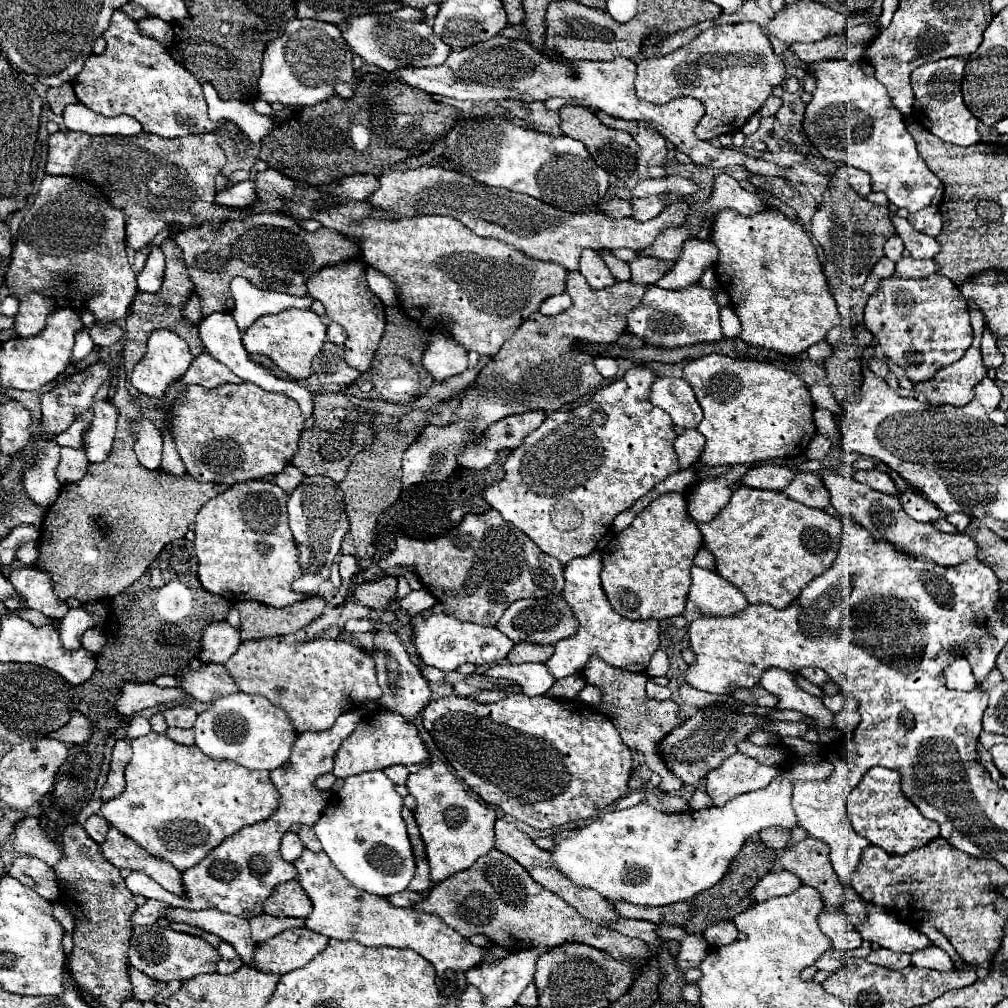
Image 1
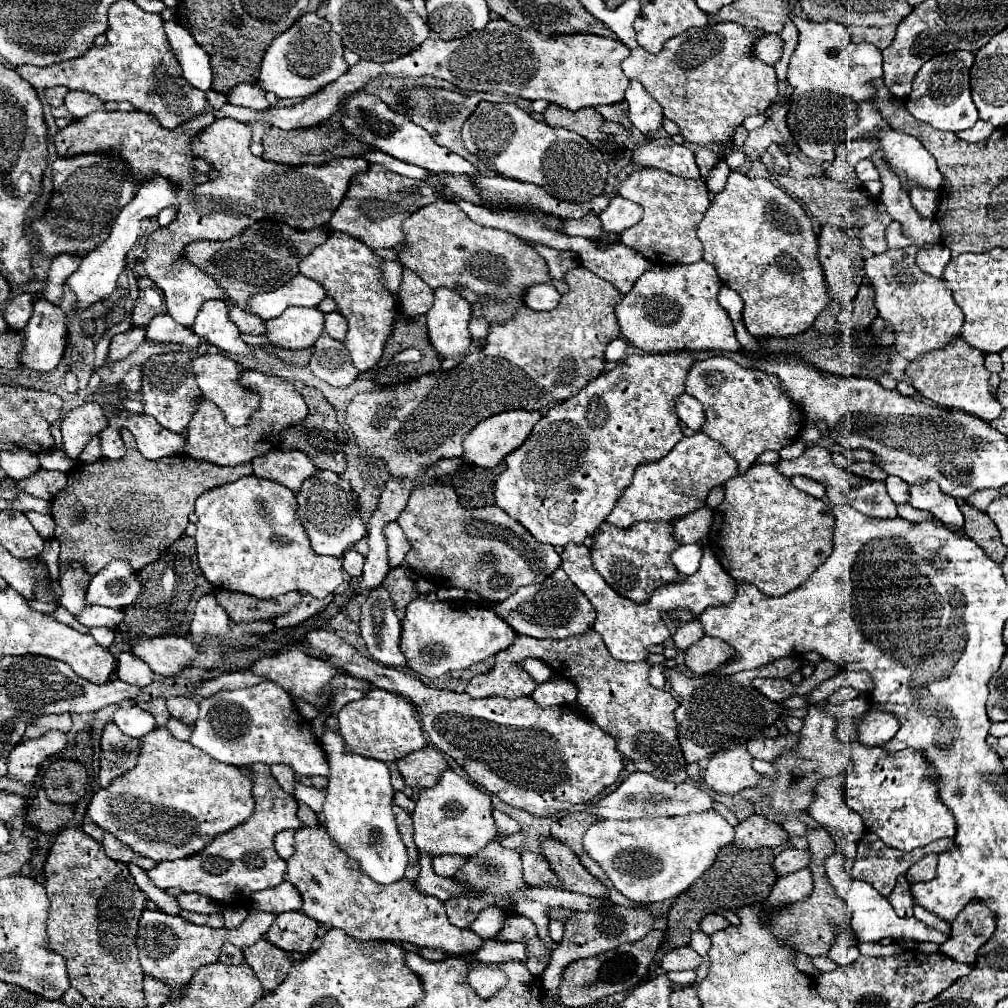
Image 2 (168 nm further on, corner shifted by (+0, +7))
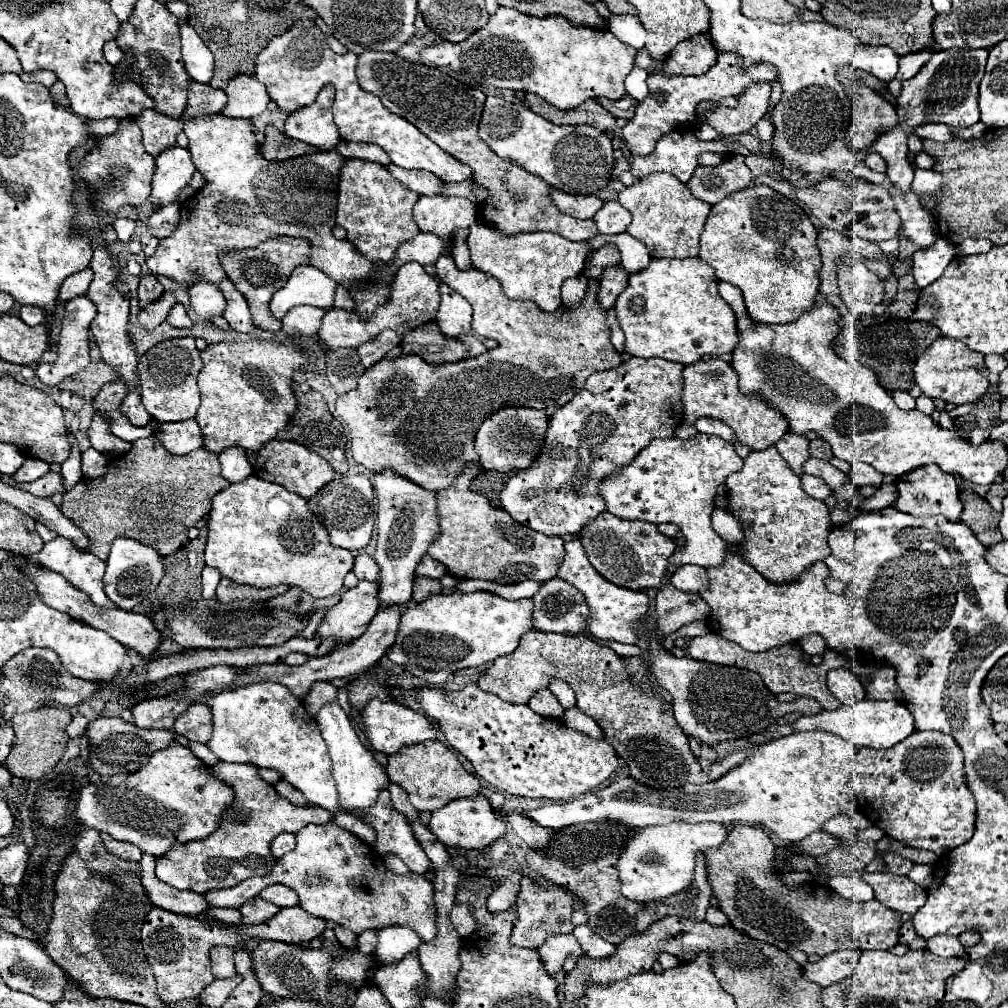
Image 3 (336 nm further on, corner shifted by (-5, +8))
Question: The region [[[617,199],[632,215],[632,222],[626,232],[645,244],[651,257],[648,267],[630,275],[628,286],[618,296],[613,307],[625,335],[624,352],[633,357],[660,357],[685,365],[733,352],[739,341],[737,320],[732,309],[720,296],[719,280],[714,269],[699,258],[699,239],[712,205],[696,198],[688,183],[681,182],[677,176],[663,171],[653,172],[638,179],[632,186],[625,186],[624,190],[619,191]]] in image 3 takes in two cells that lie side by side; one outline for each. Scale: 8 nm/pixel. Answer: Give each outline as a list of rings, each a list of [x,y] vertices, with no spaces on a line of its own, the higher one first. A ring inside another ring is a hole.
[[[653,172],[638,179],[632,186],[625,186],[624,190],[619,191],[617,199],[632,215],[626,232],[645,244],[651,259],[699,257],[699,239],[712,205],[696,198],[688,183],[681,182],[668,172]]]
[[[699,257],[651,259],[648,267],[630,275],[628,286],[616,299],[613,310],[625,335],[624,352],[633,357],[660,357],[691,365],[703,358],[733,352],[738,346],[738,327],[734,312],[720,296],[719,280],[714,269]]]

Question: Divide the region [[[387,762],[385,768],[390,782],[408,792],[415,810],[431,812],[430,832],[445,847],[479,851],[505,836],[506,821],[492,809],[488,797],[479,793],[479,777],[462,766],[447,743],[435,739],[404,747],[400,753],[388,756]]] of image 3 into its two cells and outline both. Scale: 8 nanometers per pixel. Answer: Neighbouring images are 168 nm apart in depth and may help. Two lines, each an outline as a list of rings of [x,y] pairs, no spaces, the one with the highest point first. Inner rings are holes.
[[[438,740],[412,747],[404,747],[398,754],[388,756],[385,768],[391,783],[399,784],[408,792],[412,806],[419,812],[433,812],[456,798],[470,798],[480,792],[480,781],[458,760],[456,752]]]
[[[478,793],[470,798],[456,798],[431,812],[429,829],[445,847],[464,850],[484,850],[495,840],[505,836],[506,821],[492,809],[487,796]]]

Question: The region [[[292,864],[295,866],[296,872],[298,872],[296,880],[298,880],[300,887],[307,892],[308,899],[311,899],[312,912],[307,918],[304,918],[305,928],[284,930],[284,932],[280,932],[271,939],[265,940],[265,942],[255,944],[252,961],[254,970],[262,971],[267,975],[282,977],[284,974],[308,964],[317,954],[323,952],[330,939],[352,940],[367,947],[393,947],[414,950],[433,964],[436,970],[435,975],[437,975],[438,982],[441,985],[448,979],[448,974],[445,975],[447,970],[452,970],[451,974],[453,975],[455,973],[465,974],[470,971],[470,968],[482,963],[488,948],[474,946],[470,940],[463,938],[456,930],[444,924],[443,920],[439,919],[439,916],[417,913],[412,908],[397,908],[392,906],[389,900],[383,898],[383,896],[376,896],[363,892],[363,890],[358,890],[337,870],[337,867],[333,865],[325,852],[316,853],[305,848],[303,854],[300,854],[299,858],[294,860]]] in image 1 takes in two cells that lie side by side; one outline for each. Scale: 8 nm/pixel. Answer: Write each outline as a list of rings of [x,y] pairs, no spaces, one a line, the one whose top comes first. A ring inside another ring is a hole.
[[[305,848],[303,854],[300,854],[299,858],[294,860],[292,864],[295,866],[296,872],[298,872],[296,880],[298,880],[300,887],[307,892],[308,899],[311,899],[312,912],[307,918],[304,918],[304,925],[309,930],[324,934],[329,939],[352,940],[367,947],[393,947],[414,950],[433,964],[436,970],[435,975],[437,975],[438,982],[441,985],[448,979],[448,974],[445,975],[447,970],[452,970],[451,974],[453,975],[455,973],[465,974],[470,971],[470,968],[482,963],[488,948],[474,946],[470,940],[463,938],[456,930],[444,924],[439,916],[417,913],[412,908],[397,908],[392,906],[389,900],[383,898],[383,896],[376,896],[358,890],[337,870],[337,867],[333,865],[325,852],[316,853]]]
[[[291,928],[254,945],[252,967],[267,975],[284,976],[313,960],[329,938],[309,928]]]

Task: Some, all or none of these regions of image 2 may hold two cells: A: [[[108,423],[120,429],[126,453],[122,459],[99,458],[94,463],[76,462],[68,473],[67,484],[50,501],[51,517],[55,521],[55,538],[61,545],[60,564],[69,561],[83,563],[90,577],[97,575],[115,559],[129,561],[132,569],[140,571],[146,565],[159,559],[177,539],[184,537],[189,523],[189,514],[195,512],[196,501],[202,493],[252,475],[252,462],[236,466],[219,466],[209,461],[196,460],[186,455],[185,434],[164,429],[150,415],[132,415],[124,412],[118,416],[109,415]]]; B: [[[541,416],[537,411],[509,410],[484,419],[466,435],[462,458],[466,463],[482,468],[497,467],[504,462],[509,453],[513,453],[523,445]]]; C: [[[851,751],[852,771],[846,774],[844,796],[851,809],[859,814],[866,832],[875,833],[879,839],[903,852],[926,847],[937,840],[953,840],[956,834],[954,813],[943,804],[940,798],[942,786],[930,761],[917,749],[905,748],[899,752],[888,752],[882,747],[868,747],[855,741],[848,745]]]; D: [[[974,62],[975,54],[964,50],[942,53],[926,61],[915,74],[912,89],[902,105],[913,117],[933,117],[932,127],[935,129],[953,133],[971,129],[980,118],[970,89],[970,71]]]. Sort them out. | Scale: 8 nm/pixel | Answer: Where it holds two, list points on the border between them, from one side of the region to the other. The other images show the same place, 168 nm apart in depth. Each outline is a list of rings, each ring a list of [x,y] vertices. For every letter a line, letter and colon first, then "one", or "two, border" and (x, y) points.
A: two, border (120, 430), (124, 428), (132, 434), (138, 450), (148, 459), (185, 454)
B: one
C: one
D: one

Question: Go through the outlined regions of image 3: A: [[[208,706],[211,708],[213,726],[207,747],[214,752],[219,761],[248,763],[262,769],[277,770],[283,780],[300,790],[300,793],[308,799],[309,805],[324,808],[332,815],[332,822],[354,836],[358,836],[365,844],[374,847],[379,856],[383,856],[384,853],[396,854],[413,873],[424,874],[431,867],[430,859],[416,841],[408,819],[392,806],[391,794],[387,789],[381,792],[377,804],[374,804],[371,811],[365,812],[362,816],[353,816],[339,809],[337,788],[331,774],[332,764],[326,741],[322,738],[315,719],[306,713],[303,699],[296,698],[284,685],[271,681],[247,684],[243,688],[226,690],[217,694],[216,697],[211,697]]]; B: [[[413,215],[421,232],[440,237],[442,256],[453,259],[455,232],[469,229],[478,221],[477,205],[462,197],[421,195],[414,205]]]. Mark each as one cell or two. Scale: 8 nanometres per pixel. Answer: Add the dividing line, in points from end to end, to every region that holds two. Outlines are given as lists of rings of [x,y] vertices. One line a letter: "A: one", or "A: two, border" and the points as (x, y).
A: two, border (362, 816), (375, 831), (374, 846)
B: one

